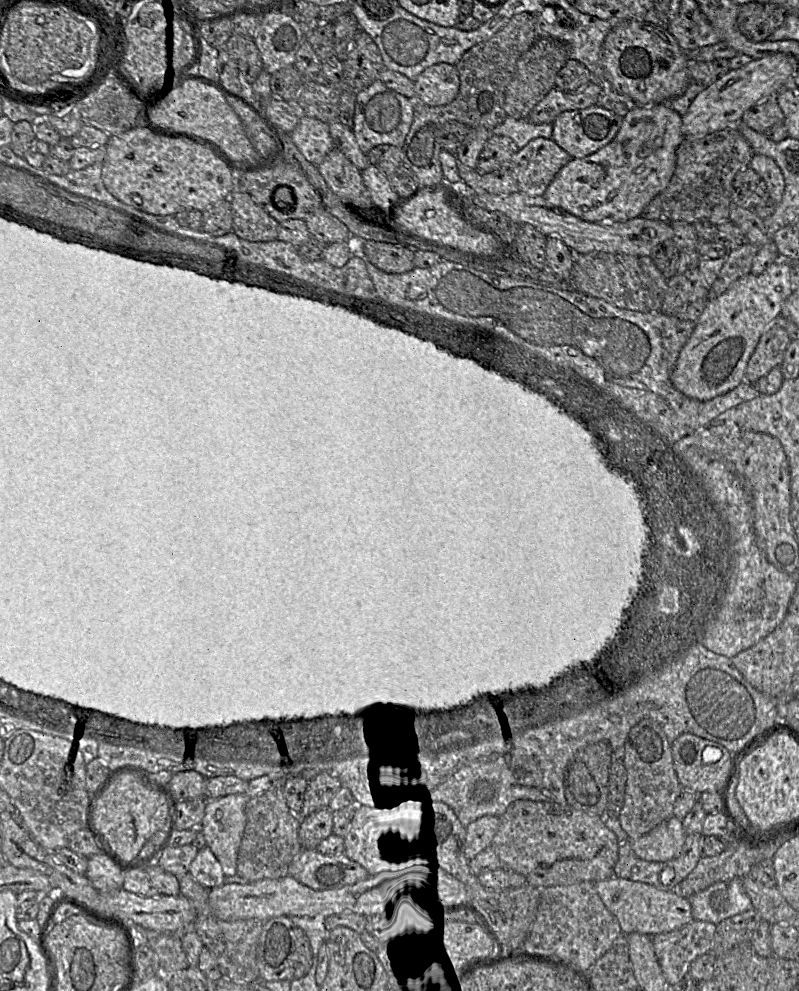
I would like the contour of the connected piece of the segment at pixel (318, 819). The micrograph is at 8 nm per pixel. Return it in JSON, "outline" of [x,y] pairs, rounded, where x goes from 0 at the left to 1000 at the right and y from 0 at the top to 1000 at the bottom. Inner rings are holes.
{"outline":[[[402,816],[377,827],[373,845],[379,857],[395,857],[416,840],[416,818]]]}

